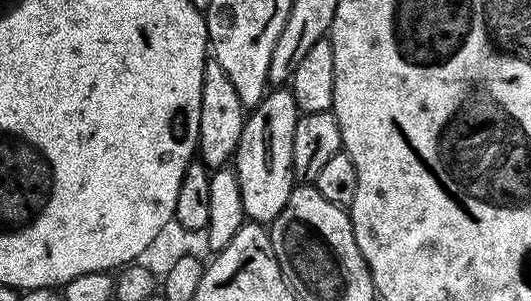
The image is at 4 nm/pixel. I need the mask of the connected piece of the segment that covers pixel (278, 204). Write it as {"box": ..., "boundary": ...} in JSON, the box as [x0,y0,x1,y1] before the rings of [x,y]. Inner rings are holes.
{"box":[234,88,297,224],"boundary":[[[272,88],[244,119],[242,136],[234,155],[234,169],[242,192],[242,208],[245,215],[257,224],[271,224],[278,212],[286,208],[286,200],[290,200],[294,185],[292,157],[297,117],[291,89]]]}

